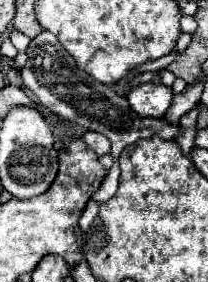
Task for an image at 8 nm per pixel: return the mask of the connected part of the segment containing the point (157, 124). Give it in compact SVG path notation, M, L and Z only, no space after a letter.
M43 32L37 38L31 40L29 48L27 48L27 64L21 70L21 78L25 88L35 96L35 100L53 110L57 116L75 122L87 130L105 134L113 148L114 163L109 169L108 175L104 178L99 190L93 194L91 200L95 202L105 202L115 195L119 186L119 152L133 144L135 140L141 138L149 138L149 134L161 136L165 140L175 140L179 136L179 124L171 124L167 120L157 120L157 118L141 118L137 116L131 106L127 104L125 96L119 96L113 88L103 86L101 82L97 82L95 78L91 78L89 74L77 70L73 56L65 52L65 48L57 42L57 38L51 32Z

